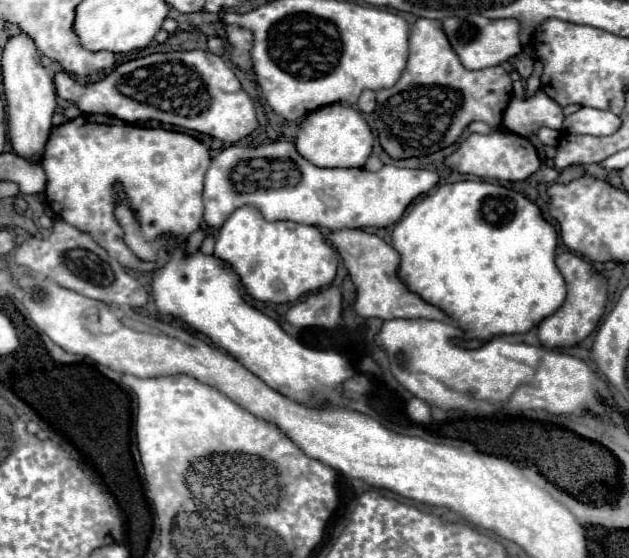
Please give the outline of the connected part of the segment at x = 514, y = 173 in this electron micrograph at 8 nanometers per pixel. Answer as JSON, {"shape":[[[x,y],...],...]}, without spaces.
{"shape":[[[471,133],[469,139],[463,141],[449,159],[445,159],[445,163],[451,165],[453,171],[463,175],[477,175],[481,179],[499,181],[523,181],[539,169],[539,153],[529,143],[529,139],[517,133],[491,133],[491,135]]]}

